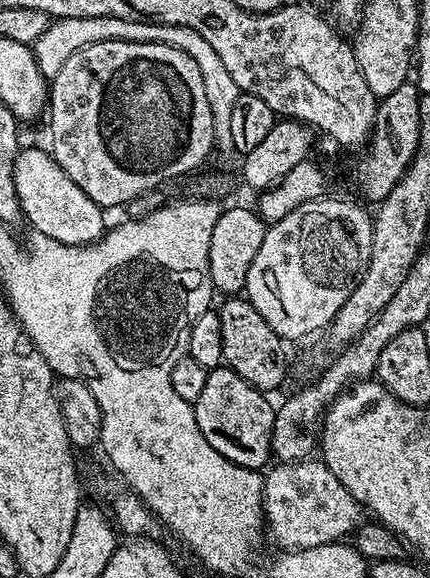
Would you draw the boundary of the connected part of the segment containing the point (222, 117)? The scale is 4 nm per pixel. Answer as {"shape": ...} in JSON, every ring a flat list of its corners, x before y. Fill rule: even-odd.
{"shape":[[60,17,51,20,50,26,44,31,44,35,40,35,40,39,36,39,33,43,36,67,40,67,40,75,52,79,58,74,60,67,64,67,64,63,68,63,68,59,72,59,72,55,76,51,80,51,92,43,121,41,127,36,126,29,130,29,129,40,136,43,164,43,184,51,184,55,191,57,196,63,196,67,200,67,200,75,204,79,204,95,208,95,208,111,212,111,212,123,219,130,229,130,232,123,232,110,240,91,232,80,232,74,226,70,223,61,220,60,220,55,216,55,214,48,202,36,196,35,196,31,192,31,188,27,156,25,152,21,132,21,127,25,127,22,120,19,68,19,67,17]]}

